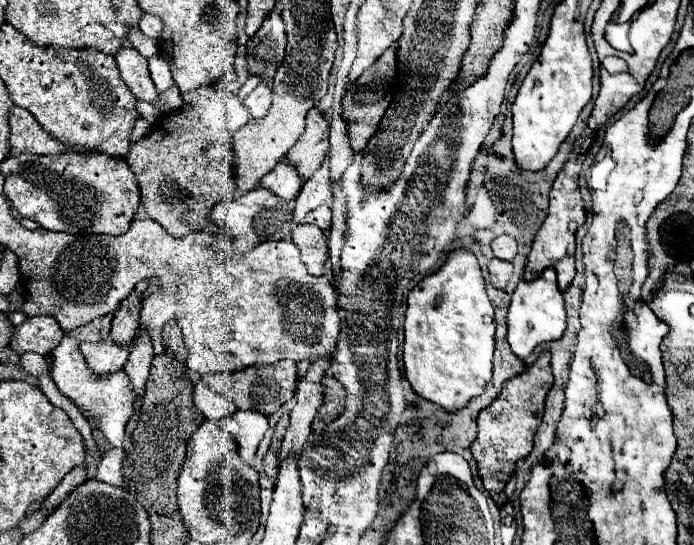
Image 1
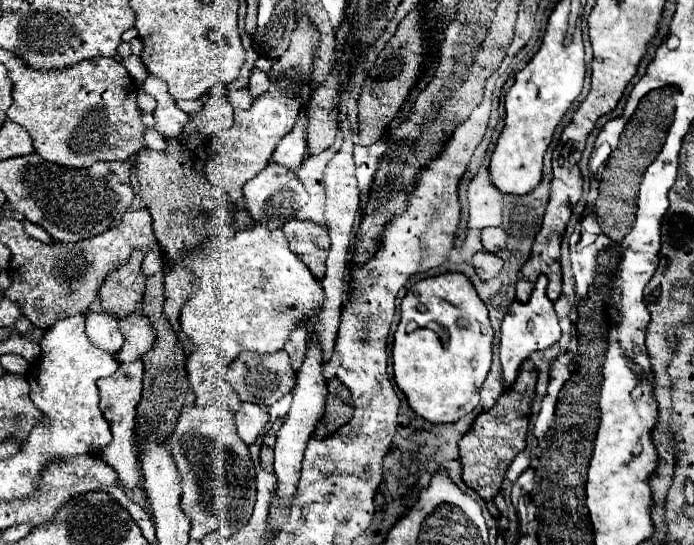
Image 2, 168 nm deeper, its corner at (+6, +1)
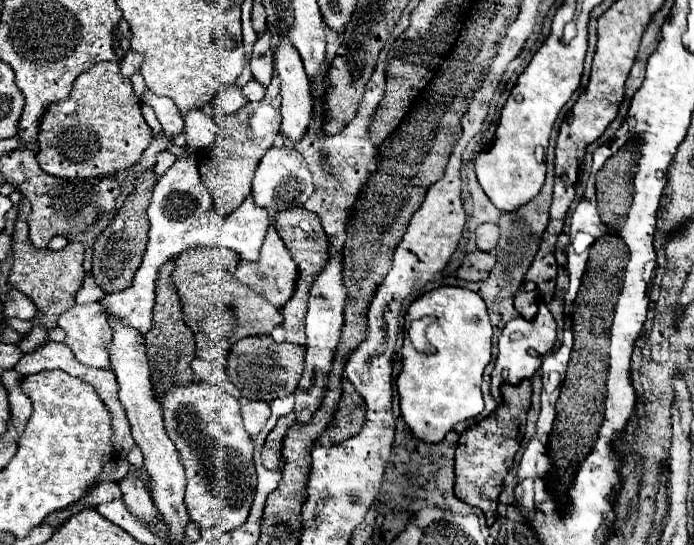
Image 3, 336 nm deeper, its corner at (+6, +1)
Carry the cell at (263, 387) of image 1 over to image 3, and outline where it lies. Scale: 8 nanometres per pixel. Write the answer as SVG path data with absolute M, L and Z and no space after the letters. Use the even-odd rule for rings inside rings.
M248 336L232 344L226 372L234 386L240 388L242 396L248 400L272 402L292 394L304 370L304 348L288 342L276 344L270 336Z

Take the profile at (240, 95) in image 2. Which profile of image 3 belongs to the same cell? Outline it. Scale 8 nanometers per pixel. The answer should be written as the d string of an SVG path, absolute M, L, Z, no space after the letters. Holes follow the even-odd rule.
M250 80L250 82L242 88L242 92L244 92L244 96L246 96L248 100L262 100L266 88L260 86L256 80Z

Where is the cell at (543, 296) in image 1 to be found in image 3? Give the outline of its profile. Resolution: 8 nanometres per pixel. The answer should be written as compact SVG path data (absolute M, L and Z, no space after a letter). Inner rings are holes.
M544 302L538 306L538 314L534 320L524 320L522 316L516 316L512 322L508 322L502 330L502 336L498 340L498 358L492 372L492 396L496 402L502 402L500 386L504 382L516 384L524 378L532 378L532 374L540 368L542 356L546 356L556 344L556 322Z

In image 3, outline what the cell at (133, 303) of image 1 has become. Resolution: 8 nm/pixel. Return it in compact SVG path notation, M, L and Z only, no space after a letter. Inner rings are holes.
M148 172L138 184L136 190L126 198L124 206L118 210L118 214L114 216L114 220L108 224L108 228L96 238L94 244L94 262L92 262L92 274L96 284L106 292L120 292L122 288L128 288L128 284L132 284L134 274L142 262L142 254L146 250L146 242L148 242L148 230L150 230L150 222L146 216L146 208L150 206L150 196L152 196L152 186L154 186L156 178L152 172Z

